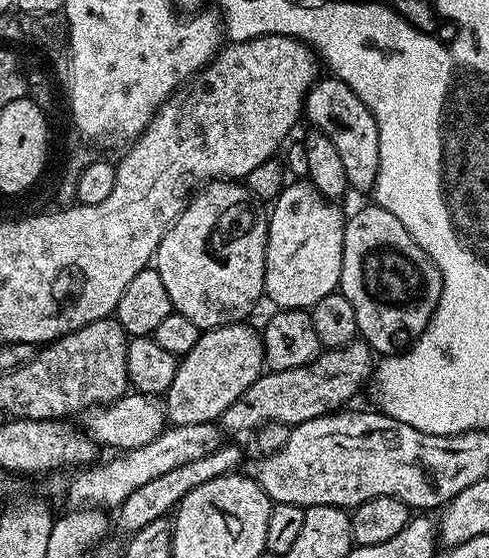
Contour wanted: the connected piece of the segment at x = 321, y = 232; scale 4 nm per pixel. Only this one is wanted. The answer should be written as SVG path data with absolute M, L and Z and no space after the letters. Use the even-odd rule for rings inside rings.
M288 182L277 194L276 199L271 201L270 215L268 217L268 241L266 242L266 270L264 271L264 291L267 299L276 303L277 309L298 308L311 310L315 304L322 302L326 294L337 291L340 287L340 275L342 274L342 246L344 245L344 226L346 223L345 213L340 213L341 205L336 202L329 202L311 182Z

